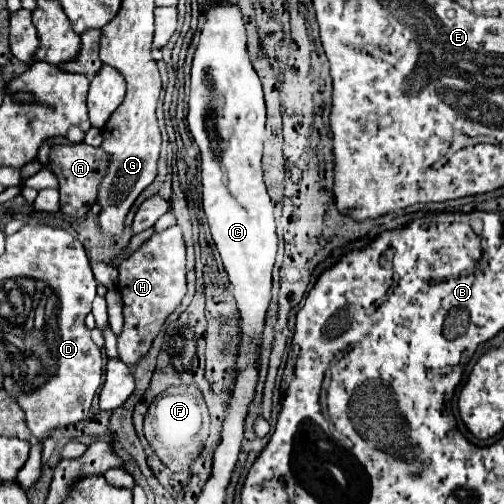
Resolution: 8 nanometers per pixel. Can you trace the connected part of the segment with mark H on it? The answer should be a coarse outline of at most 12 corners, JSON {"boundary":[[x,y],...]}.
{"boundary":[[180,226],[118,266],[124,364],[148,354],[186,294]]}

